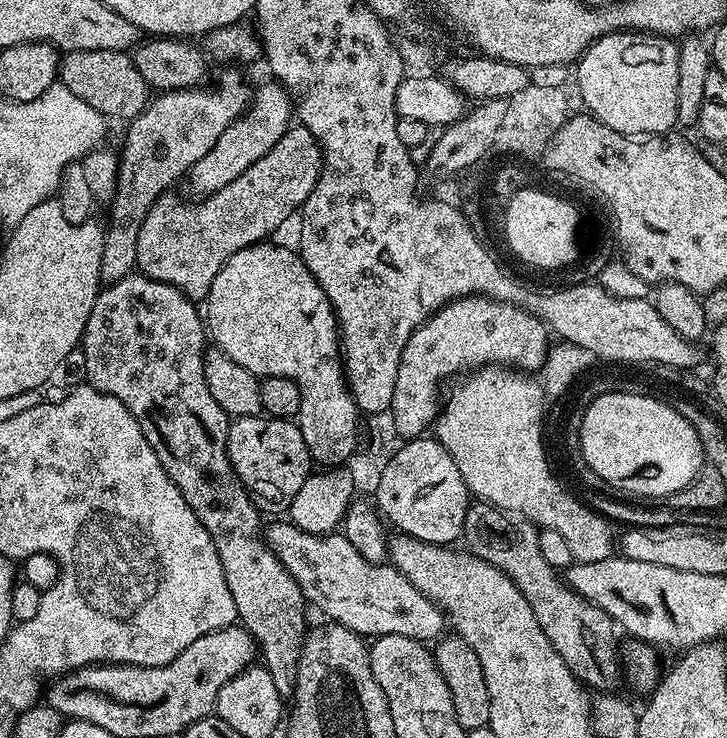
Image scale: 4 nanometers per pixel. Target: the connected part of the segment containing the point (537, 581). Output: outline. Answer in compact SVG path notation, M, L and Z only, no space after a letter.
M476 502L466 514L462 540L469 544L465 545L473 556L493 564L515 582L526 602L530 602L530 610L534 610L542 634L550 638L550 646L558 650L558 658L570 666L577 680L589 689L597 688L597 693L615 693L616 687L622 684L622 652L618 644L616 648L614 622L599 606L568 587L561 573L542 558L542 550L538 550L539 537L540 529L532 521L502 512L490 504Z

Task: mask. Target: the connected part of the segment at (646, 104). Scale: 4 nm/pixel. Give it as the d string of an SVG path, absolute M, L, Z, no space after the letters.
M631 31L612 32L593 42L574 65L574 81L580 87L583 107L610 130L633 138L656 138L677 127L678 54L679 47L669 37L640 34L634 39Z

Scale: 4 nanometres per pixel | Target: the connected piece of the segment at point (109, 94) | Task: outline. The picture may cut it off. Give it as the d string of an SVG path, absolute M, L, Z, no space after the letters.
M74 50L63 53L60 57L59 83L82 98L86 106L94 106L105 118L113 116L116 120L131 122L138 114L142 114L150 103L148 83L138 74L138 66L134 66L128 52L114 50Z

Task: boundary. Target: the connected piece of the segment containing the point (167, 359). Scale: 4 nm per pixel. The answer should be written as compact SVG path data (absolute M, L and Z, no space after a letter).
M133 274L122 278L118 282L101 287L100 294L94 302L94 310L90 310L90 318L84 327L84 338L82 341L82 352L84 348L84 372L88 375L86 380L91 387L96 388L100 392L110 394L114 398L118 398L126 406L126 410L130 410L130 414L134 414L138 426L142 426L142 434L146 434L146 442L150 442L154 454L158 454L158 462L162 462L162 466L166 470L166 474L174 482L174 486L178 486L178 490L182 490L182 498L186 498L186 502L190 506L190 510L194 510L198 522L202 522L202 526L206 526L206 530L214 542L214 550L218 550L218 558L222 562L222 570L226 574L226 586L230 586L230 594L234 594L234 606L236 607L239 623L247 628L256 641L259 655L262 657L263 667L267 668L270 675L274 678L274 686L278 686L278 694L288 698L296 691L298 662L300 661L300 651L304 645L304 637L306 635L306 627L304 628L306 598L302 594L298 582L290 574L290 570L286 570L283 562L272 553L272 547L268 545L265 533L262 531L262 524L260 528L261 509L252 503L251 498L248 497L248 492L242 486L242 482L236 477L235 470L232 469L232 463L228 457L228 425L230 417L228 413L222 410L222 406L218 406L218 402L214 402L214 394L210 394L210 386L206 386L206 374L204 373L206 324L202 319L201 309L199 312L196 308L199 307L189 300L187 296L181 294L174 286L170 286L166 282L151 280L143 274Z

